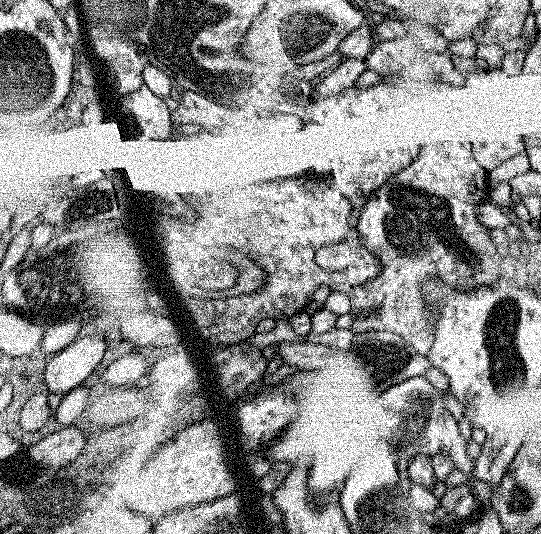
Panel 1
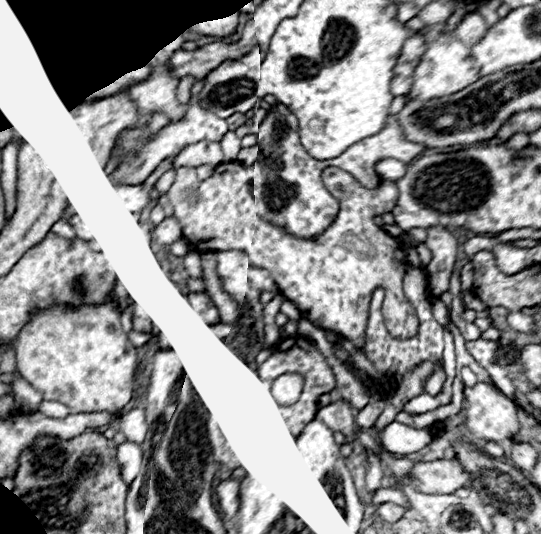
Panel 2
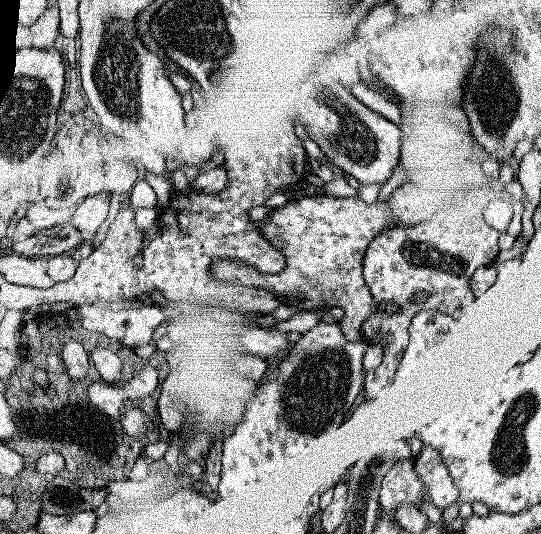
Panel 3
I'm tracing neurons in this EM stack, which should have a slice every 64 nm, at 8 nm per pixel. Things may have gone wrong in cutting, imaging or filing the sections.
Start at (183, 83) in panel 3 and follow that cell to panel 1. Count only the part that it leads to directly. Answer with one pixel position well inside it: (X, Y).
(158, 82)

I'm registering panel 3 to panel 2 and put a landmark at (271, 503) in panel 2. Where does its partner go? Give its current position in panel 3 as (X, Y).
(153, 102)

